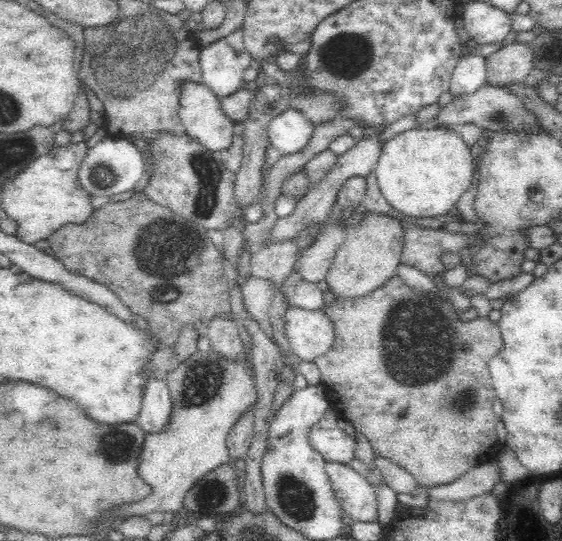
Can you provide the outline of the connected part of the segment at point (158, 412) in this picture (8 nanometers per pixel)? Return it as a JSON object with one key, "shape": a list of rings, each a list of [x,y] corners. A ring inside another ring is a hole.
{"shape":[[[151,375],[144,384],[142,405],[134,421],[145,434],[163,432],[172,411],[172,398],[166,380]]]}

